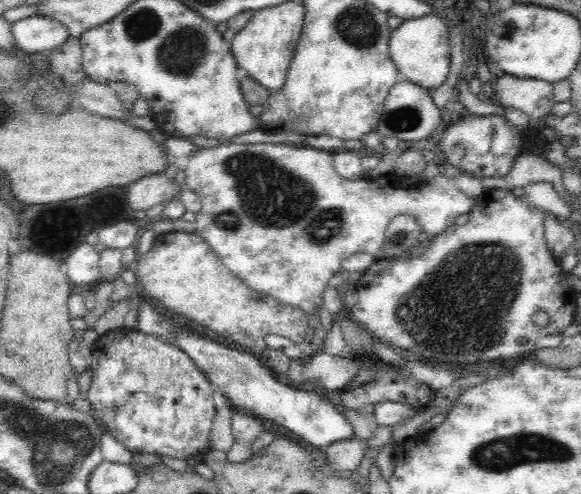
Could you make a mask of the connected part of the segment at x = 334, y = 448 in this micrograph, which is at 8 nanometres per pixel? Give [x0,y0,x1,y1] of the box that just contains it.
[323,434,366,474]

